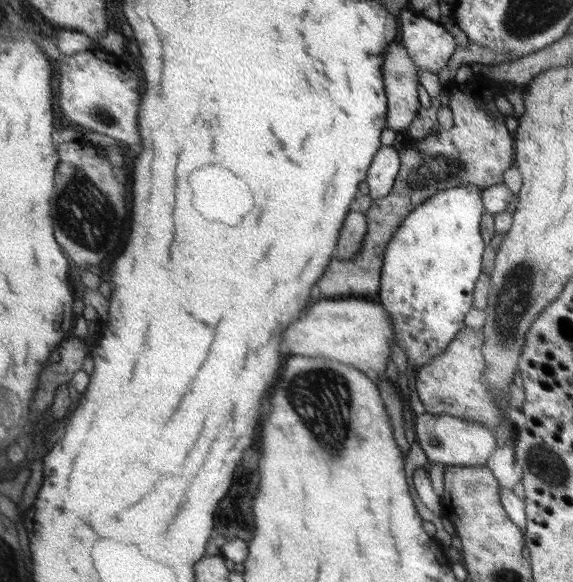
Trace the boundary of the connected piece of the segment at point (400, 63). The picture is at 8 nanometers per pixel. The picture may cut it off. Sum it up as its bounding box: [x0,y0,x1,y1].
[383,41,417,132]

